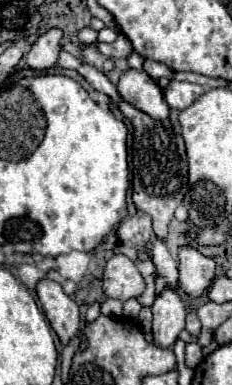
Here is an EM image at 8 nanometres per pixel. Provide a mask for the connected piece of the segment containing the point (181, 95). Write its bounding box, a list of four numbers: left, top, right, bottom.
[163,79,205,111]

